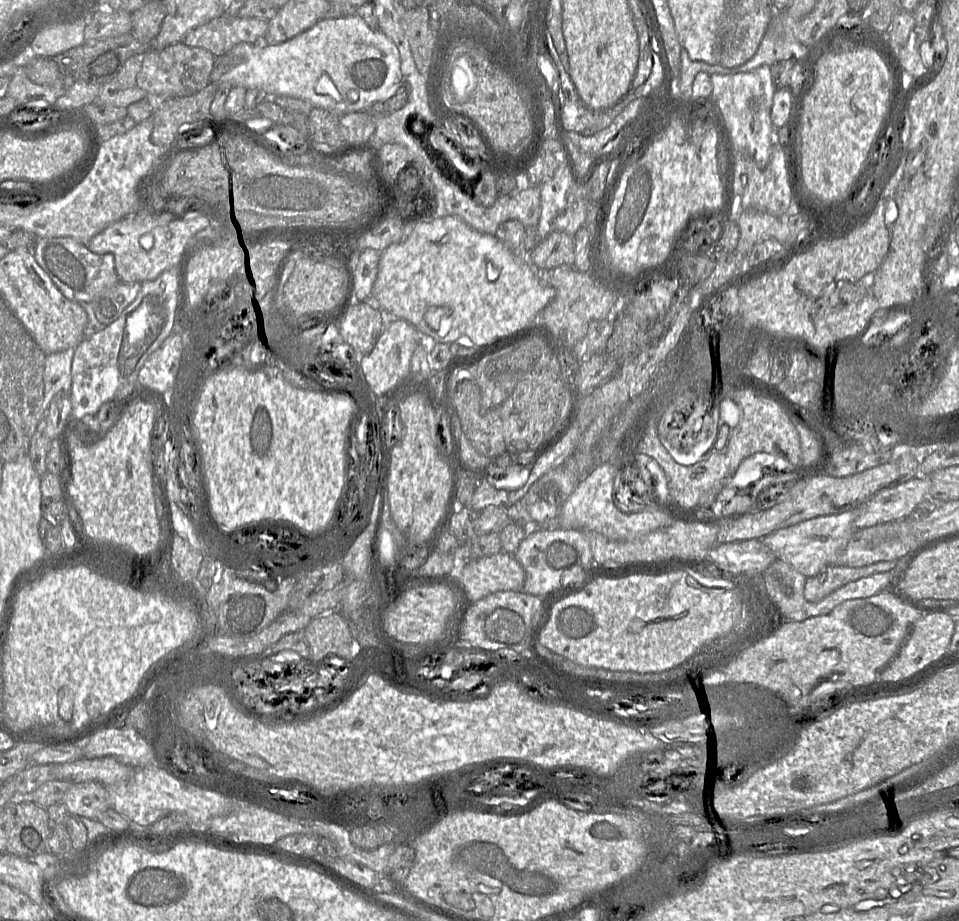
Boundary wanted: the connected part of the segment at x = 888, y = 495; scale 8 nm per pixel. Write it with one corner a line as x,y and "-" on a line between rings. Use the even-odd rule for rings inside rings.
912,478
898,485
878,490
857,508
849,510
855,511
854,530
861,530
863,528
908,517
919,503
929,497
930,488
931,481
929,478

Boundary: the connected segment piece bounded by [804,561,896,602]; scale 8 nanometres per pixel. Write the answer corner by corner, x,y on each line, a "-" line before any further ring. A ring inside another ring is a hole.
896,561
878,562
863,567
827,566
817,575
808,577
804,597
809,602
819,602
840,587
874,574
890,572

